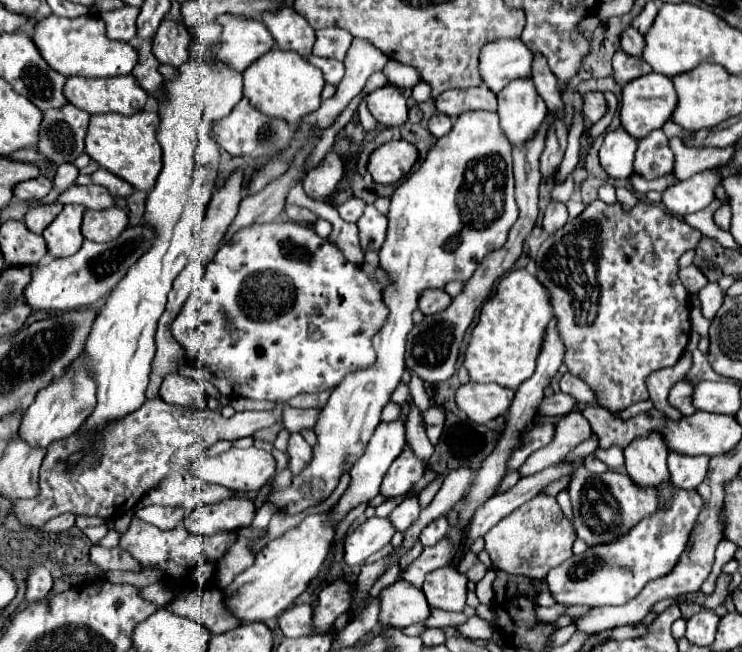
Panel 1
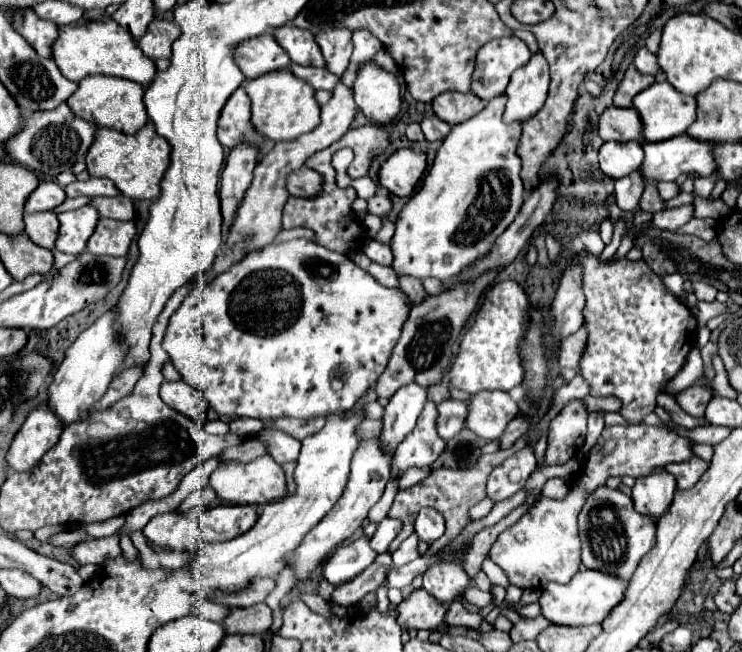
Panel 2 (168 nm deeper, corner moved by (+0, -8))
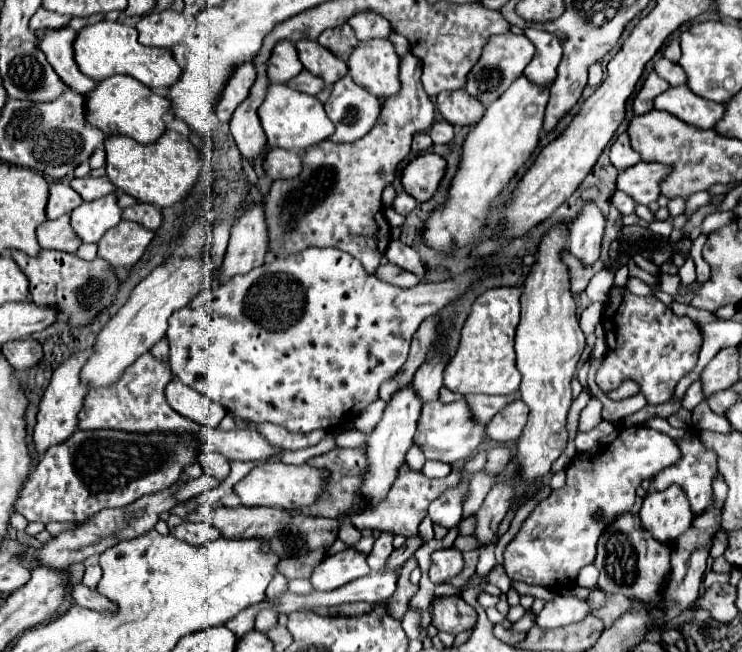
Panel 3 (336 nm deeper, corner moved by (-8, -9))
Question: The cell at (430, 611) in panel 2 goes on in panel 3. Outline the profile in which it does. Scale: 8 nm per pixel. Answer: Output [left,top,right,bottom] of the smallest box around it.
[433,595,477,635]

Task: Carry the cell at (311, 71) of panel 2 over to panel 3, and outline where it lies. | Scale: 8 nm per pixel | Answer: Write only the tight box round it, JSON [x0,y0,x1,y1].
[287,69,325,95]

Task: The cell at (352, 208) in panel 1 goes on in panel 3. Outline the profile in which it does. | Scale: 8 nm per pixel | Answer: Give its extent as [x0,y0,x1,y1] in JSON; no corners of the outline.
[393,193,417,215]

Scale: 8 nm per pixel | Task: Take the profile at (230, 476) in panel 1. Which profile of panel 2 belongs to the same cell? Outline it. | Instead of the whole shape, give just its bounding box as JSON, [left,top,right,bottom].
[211,456,287,504]

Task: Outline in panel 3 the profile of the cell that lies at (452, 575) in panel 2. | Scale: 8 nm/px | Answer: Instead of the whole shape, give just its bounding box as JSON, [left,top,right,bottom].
[429,547,463,583]

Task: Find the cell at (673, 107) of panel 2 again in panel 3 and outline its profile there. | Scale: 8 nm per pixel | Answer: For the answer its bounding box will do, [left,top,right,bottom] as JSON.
[655,87,725,129]

